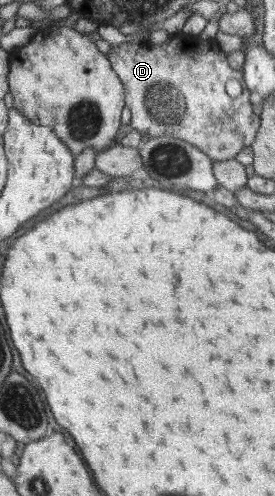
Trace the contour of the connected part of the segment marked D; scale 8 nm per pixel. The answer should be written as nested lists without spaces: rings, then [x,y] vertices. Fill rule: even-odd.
[[[178,33],[160,44],[146,41],[113,45],[108,58],[125,87],[132,126],[141,133],[148,134],[148,137],[181,138],[196,146],[213,161],[223,161],[234,158],[241,149],[249,147],[255,131],[259,131],[259,119],[251,111],[247,93],[241,93],[244,77],[241,77],[239,71],[233,71],[227,53],[222,52],[215,41],[203,42],[196,36]]]

